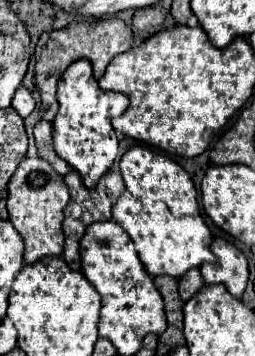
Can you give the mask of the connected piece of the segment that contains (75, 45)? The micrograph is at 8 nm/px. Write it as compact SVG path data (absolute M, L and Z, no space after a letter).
M99 19L99 21L93 21L93 23L71 23L63 29L43 33L37 41L37 47L35 47L35 59L37 59L35 85L37 85L39 95L41 95L41 109L39 109L41 119L43 121L53 121L55 119L57 109L59 109L57 97L55 97L55 91L57 91L55 85L73 61L77 61L81 57L89 59L93 63L93 75L97 79L101 79L109 61L115 55L125 53L131 47L133 47L133 31L121 19Z

